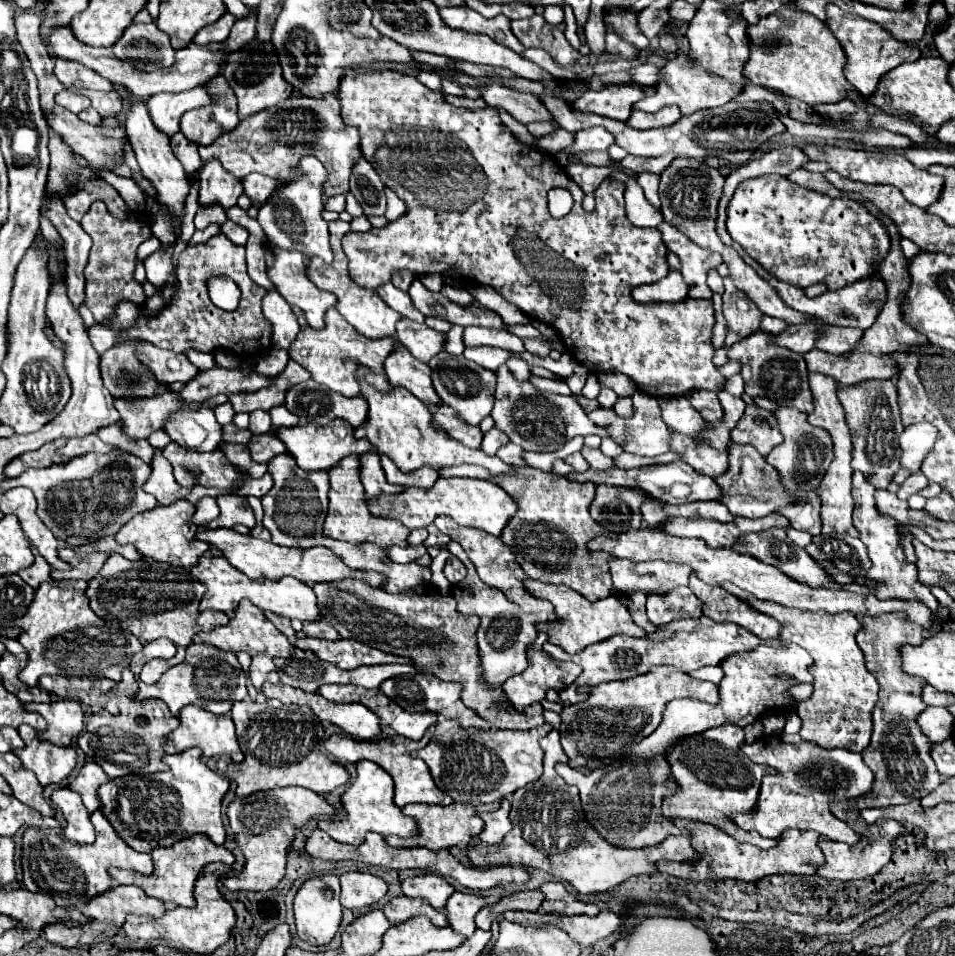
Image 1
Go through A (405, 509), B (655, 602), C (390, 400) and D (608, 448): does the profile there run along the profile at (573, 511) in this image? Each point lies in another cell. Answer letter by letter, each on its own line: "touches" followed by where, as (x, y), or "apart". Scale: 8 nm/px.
A: touches (496, 485)
B: apart
C: touches (481, 467)
D: apart

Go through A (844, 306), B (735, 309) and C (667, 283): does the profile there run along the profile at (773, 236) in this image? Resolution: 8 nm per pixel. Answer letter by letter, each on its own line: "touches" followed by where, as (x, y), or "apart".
A: touches (766, 269)
B: apart
C: apart

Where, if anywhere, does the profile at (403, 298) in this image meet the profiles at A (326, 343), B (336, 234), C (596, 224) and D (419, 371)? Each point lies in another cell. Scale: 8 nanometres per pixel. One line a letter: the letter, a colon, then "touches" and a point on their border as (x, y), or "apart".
A: apart
B: touches (387, 303)
C: touches (382, 285)
D: apart

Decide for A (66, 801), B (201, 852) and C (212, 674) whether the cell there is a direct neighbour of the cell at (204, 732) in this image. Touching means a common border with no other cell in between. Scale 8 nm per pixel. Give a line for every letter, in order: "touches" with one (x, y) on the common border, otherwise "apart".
A: apart
B: apart
C: touches (203, 708)

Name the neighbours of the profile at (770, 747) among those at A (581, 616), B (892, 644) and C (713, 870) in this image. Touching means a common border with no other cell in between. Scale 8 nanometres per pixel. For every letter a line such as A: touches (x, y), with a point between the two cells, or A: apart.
A: apart
B: touches (858, 796)
C: touches (802, 830)

